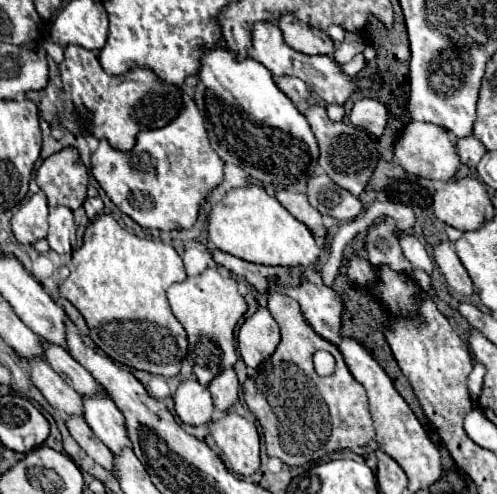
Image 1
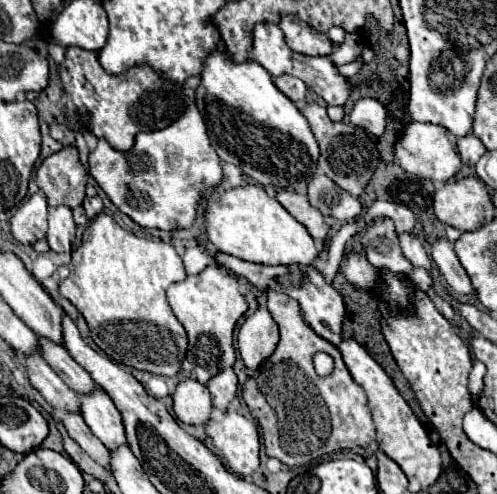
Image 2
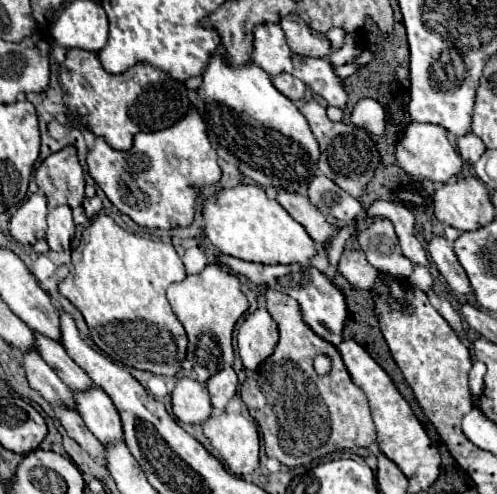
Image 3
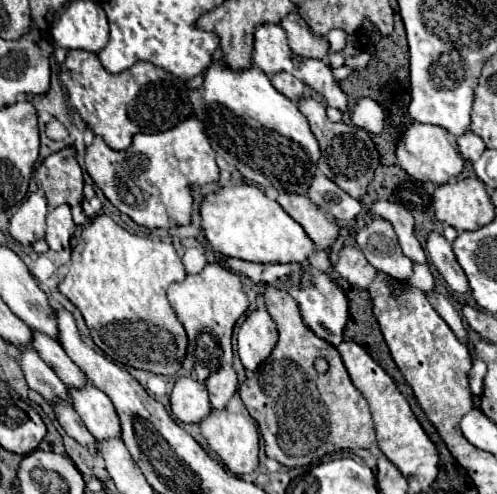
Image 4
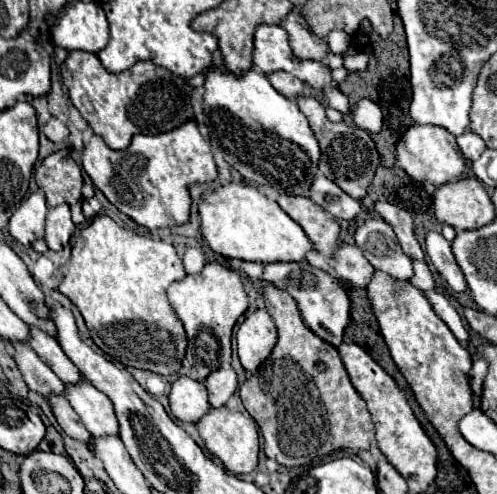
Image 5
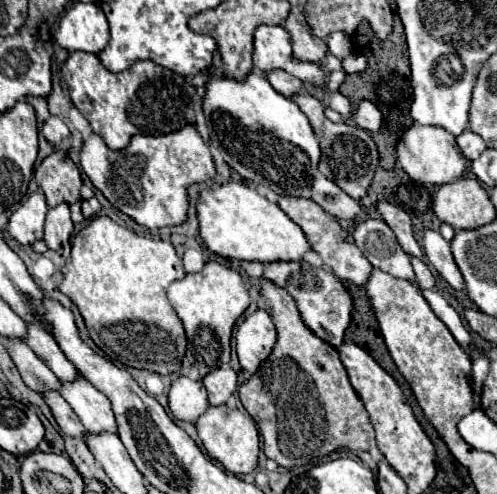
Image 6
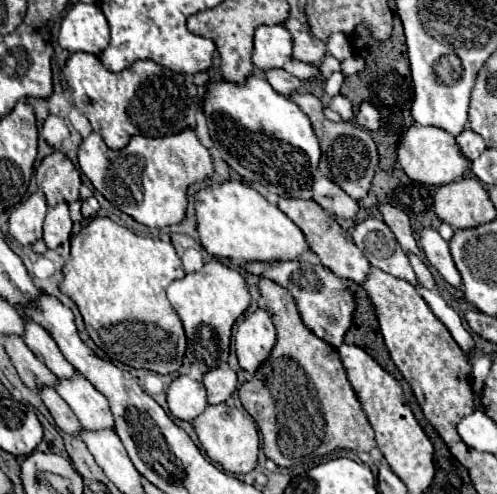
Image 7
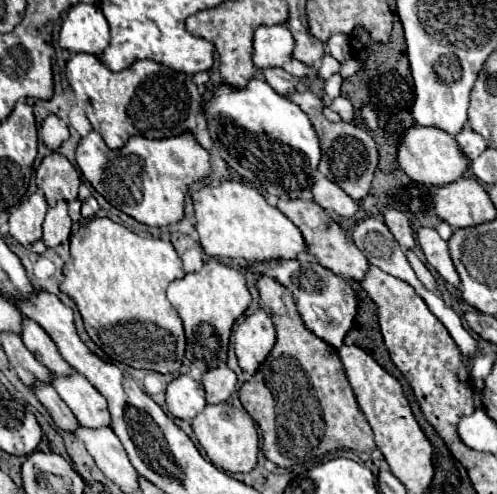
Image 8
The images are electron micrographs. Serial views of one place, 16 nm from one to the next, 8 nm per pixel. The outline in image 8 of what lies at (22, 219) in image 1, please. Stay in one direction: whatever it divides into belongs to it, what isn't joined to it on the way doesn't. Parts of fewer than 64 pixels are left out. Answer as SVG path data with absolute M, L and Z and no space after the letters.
M34 192L10 213L10 236L16 238L22 246L30 246L40 240L46 210L48 204L44 192Z

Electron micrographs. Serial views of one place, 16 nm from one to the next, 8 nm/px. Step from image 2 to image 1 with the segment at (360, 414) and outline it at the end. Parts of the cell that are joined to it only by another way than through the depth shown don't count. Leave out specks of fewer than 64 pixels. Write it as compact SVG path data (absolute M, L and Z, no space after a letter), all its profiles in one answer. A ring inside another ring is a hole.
M270 292L268 310L280 326L282 340L276 352L244 382L244 398L264 430L268 456L276 456L288 466L302 466L318 460L318 450L322 458L340 448L366 446L368 438L374 438L368 396L348 370L338 346L310 328L300 304L290 296ZM320 348L336 356L336 372L332 376L318 376L314 370L312 356Z

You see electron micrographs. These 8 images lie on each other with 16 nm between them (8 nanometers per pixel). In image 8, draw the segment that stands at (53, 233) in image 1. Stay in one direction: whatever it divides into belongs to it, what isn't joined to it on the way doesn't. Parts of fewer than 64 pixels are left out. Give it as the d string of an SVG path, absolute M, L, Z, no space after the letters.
M58 202L56 206L48 208L46 220L44 220L44 244L48 248L56 248L60 244L66 244L72 232L72 220L68 216L66 202Z

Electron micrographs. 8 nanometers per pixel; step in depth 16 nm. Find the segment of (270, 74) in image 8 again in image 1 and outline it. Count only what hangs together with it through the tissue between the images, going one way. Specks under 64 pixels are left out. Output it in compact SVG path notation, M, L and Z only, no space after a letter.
M282 76L276 80L276 86L294 102L294 104L300 104L300 102L306 102L308 100L308 86L306 82L302 82L300 78L292 78L292 76Z

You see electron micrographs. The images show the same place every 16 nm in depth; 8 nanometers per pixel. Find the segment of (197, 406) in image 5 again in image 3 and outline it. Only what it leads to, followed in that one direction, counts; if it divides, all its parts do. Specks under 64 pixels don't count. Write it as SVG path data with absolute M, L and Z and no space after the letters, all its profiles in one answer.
M192 378L178 380L172 392L172 410L184 424L204 424L212 414L208 388Z

